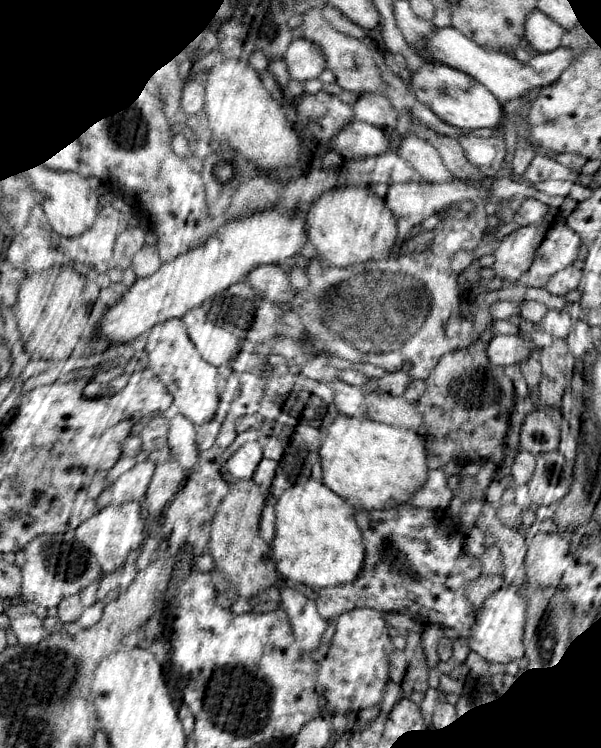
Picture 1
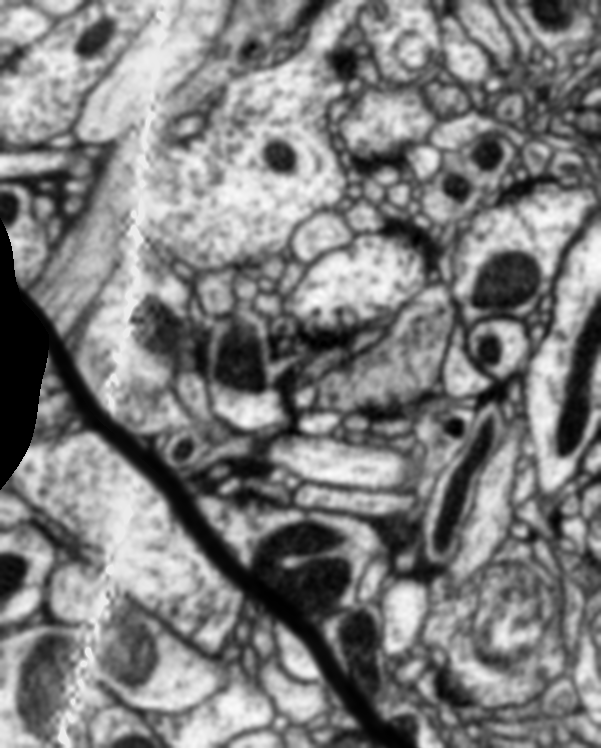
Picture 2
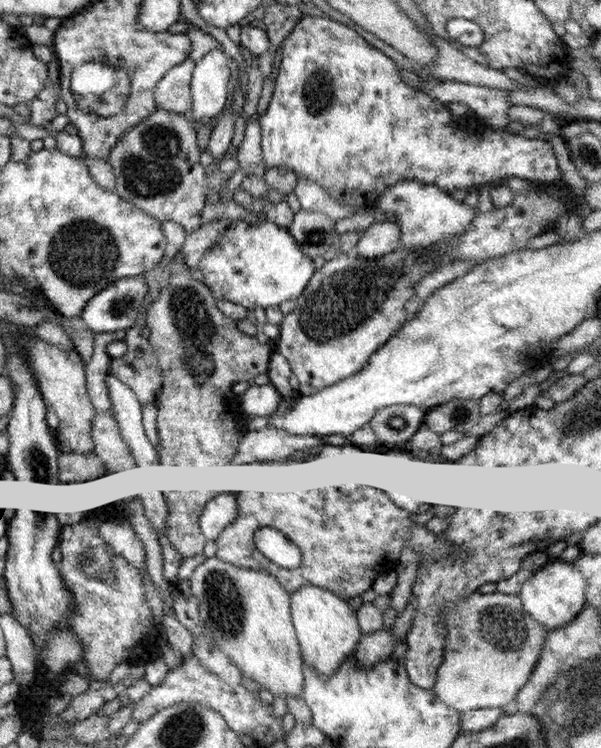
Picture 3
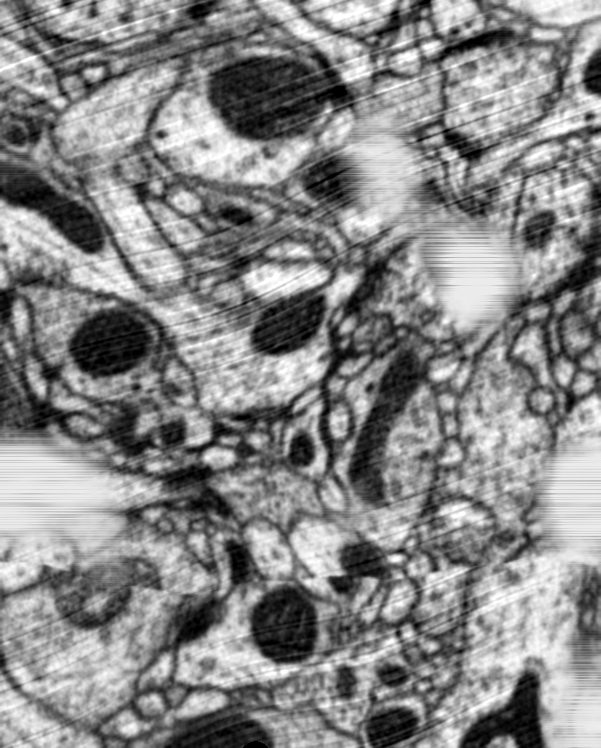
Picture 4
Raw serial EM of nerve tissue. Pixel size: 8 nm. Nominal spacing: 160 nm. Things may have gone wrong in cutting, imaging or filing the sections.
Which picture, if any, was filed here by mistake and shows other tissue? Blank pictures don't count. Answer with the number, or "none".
1

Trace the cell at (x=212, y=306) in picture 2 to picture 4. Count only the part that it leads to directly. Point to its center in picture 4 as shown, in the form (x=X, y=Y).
(x=183, y=235)

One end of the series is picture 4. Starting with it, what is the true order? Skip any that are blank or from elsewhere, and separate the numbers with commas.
4, 3, 2

